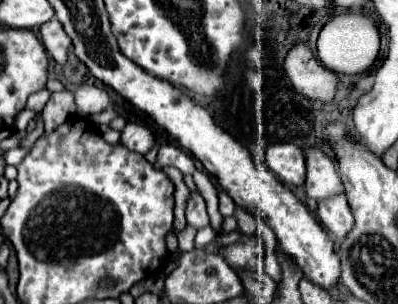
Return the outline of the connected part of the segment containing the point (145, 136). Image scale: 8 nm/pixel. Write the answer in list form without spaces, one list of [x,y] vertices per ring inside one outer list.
[[[129,122],[121,132],[121,144],[133,152],[147,154],[155,146],[155,136],[149,128],[135,124],[135,122]]]

